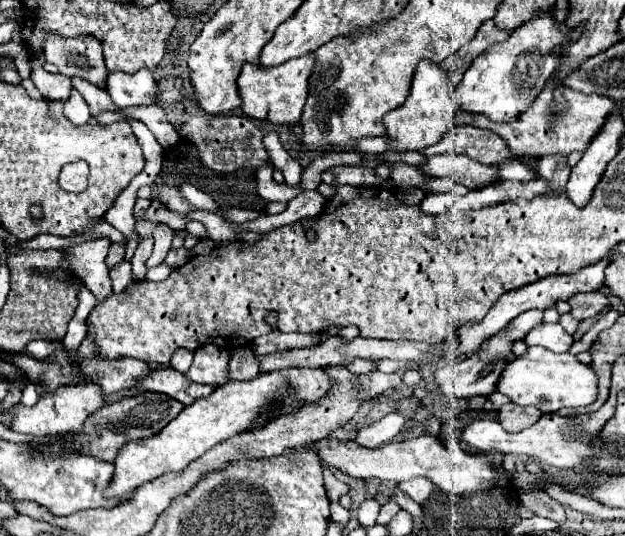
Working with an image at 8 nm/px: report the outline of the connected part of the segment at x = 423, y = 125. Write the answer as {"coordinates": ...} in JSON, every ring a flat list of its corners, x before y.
{"coordinates":[[419,63,413,73,411,93,407,101,389,111,383,117,385,135,389,139,389,151,407,153,407,151,421,151,429,145,435,145,439,137,453,125,457,105,451,101,451,87,449,87,449,73,441,67,441,63]]}

